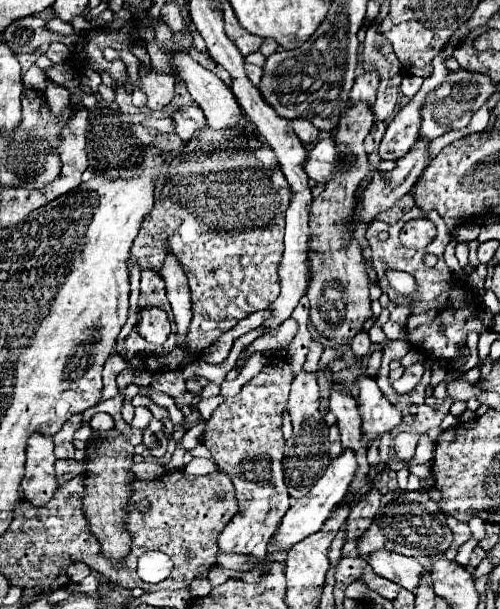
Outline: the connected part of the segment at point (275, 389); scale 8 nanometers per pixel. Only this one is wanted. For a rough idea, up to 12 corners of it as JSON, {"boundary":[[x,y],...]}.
{"boundary":[[272,356],[202,440],[238,514],[224,552],[266,556],[290,508],[280,426],[294,372]]}

